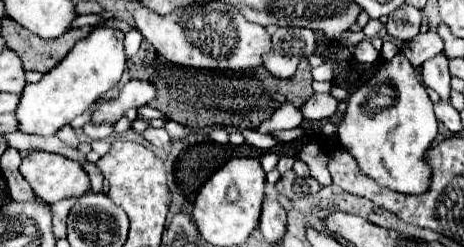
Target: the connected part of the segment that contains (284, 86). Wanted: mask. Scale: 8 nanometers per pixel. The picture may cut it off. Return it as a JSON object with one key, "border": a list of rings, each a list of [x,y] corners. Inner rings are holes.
{"border":[[[147,41],[141,43],[139,51],[129,57],[127,71],[133,79],[149,81],[155,85],[157,95],[149,101],[149,107],[159,109],[181,125],[189,127],[209,127],[215,123],[239,125],[239,127],[257,127],[259,123],[271,117],[279,106],[271,100],[271,93],[281,93],[289,103],[301,107],[315,91],[311,87],[311,65],[307,59],[301,61],[297,73],[291,79],[277,79],[267,69],[245,69],[245,71],[217,71],[217,69],[193,69],[169,63],[163,59]],[[272,103],[272,112],[271,112]]]}

